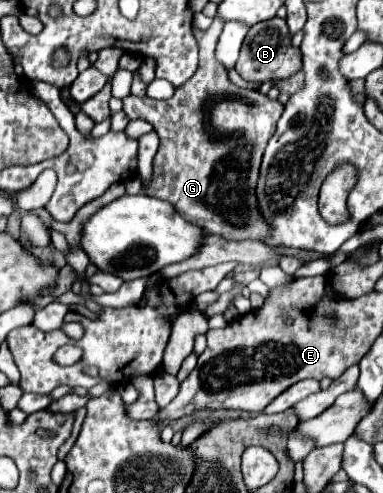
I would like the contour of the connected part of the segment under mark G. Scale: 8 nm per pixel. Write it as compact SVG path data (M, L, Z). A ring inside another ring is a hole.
M215 17L207 31L193 29L199 43L199 71L195 71L195 77L183 87L177 87L171 99L157 101L149 97L141 99L129 95L123 99L123 111L131 121L149 121L161 139L159 151L153 159L153 179L145 189L147 195L169 201L187 221L199 223L205 227L205 231L219 235L227 241L263 241L269 235L269 225L267 221L263 221L257 201L259 167L265 147L273 137L277 121L283 113L283 105L255 89L239 89L233 83L227 83L227 69L215 59L215 47L223 25L225 19Z

